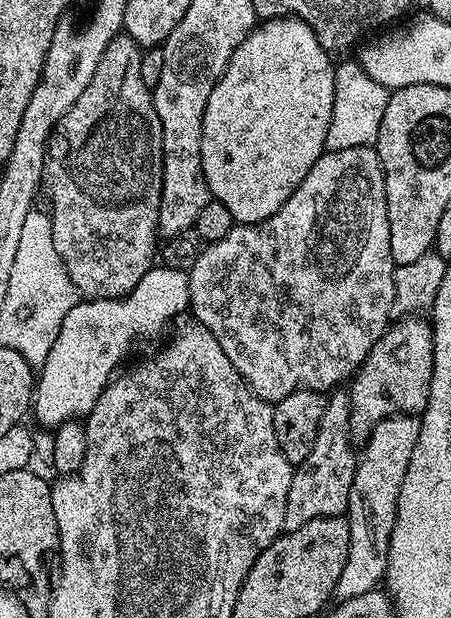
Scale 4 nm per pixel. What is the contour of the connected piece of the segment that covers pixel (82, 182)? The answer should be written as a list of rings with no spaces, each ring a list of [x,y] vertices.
[[[125,32],[116,35],[108,44],[100,64],[96,64],[96,72],[92,72],[92,80],[88,80],[88,88],[80,92],[80,100],[76,100],[76,104],[72,104],[72,108],[68,108],[68,112],[64,112],[62,119],[54,125],[54,131],[50,133],[50,142],[46,146],[42,181],[45,193],[50,200],[48,213],[52,220],[52,244],[56,244],[56,252],[60,252],[60,260],[83,299],[112,300],[128,296],[155,265],[156,255],[160,250],[158,213],[162,195],[162,125],[160,116],[156,116],[151,87],[146,86],[140,76],[142,55],[143,51],[136,44],[136,40],[132,40],[132,36],[128,36]]]

